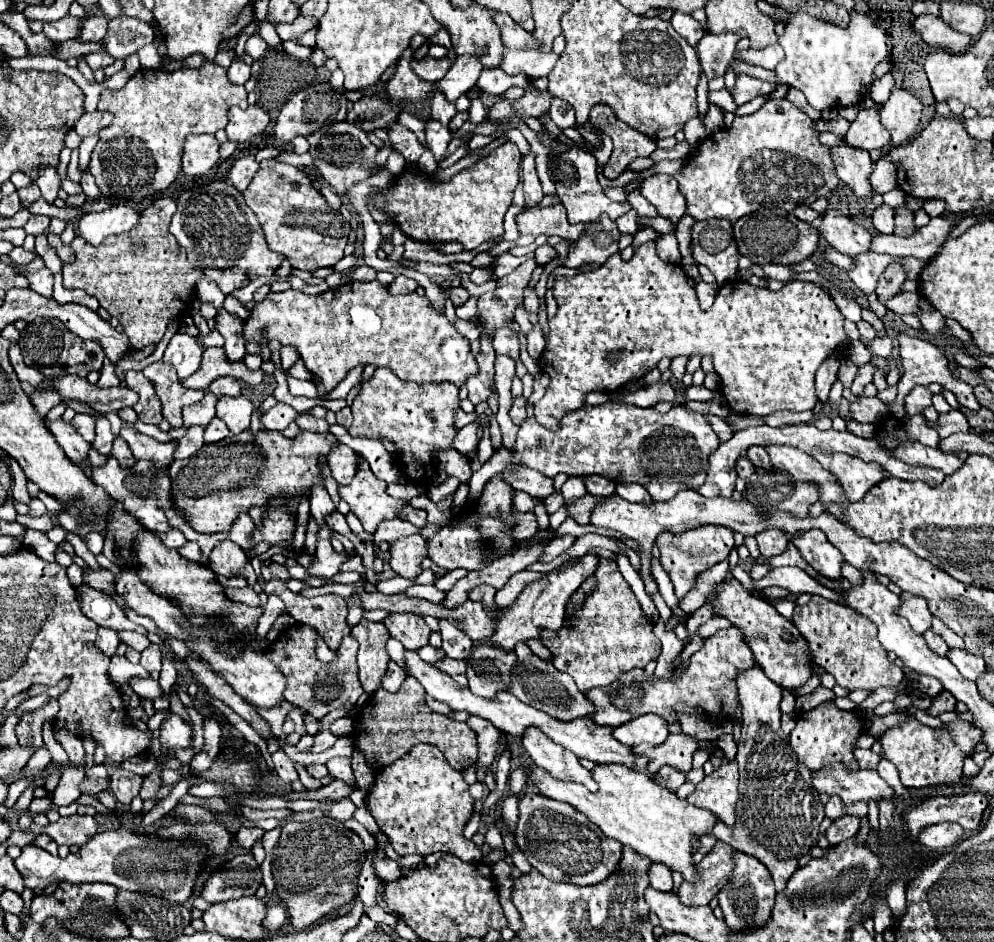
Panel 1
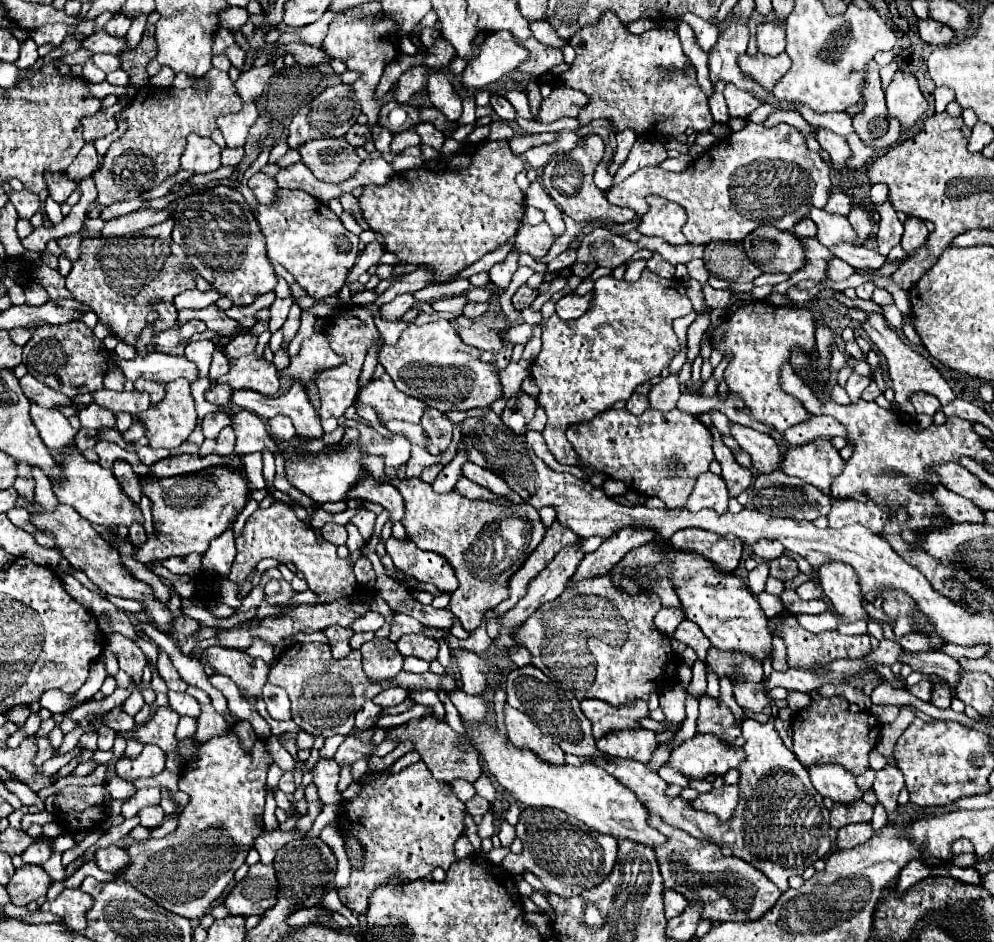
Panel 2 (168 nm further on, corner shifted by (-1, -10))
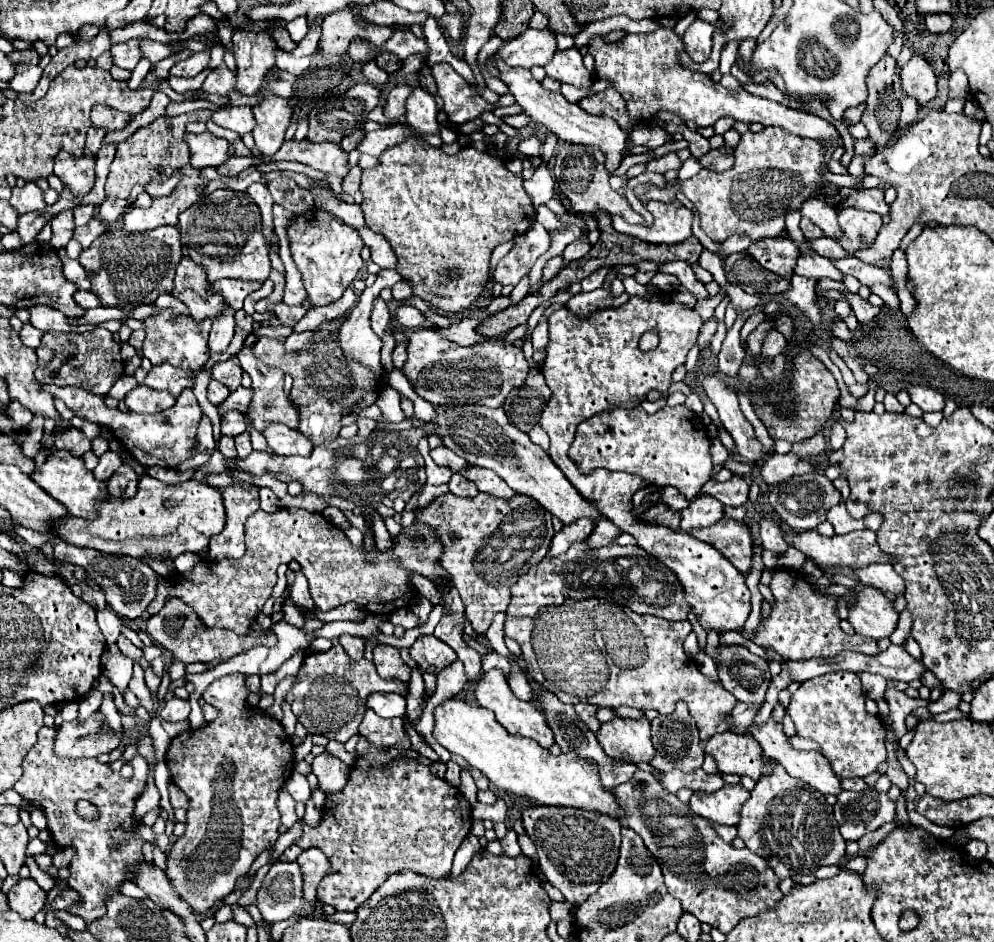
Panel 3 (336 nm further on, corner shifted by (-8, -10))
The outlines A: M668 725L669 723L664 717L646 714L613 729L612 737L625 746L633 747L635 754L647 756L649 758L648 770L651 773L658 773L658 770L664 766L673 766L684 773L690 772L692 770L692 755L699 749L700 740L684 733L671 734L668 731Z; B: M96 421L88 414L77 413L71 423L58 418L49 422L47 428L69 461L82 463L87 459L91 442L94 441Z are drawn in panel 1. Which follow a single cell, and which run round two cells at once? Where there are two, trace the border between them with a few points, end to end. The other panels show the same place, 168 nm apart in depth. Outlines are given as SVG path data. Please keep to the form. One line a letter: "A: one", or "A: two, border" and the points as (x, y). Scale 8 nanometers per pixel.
A: two, border (670, 734), (658, 745), (643, 742), (632, 746)
B: two, border (71, 422), (74, 429), (90, 443)

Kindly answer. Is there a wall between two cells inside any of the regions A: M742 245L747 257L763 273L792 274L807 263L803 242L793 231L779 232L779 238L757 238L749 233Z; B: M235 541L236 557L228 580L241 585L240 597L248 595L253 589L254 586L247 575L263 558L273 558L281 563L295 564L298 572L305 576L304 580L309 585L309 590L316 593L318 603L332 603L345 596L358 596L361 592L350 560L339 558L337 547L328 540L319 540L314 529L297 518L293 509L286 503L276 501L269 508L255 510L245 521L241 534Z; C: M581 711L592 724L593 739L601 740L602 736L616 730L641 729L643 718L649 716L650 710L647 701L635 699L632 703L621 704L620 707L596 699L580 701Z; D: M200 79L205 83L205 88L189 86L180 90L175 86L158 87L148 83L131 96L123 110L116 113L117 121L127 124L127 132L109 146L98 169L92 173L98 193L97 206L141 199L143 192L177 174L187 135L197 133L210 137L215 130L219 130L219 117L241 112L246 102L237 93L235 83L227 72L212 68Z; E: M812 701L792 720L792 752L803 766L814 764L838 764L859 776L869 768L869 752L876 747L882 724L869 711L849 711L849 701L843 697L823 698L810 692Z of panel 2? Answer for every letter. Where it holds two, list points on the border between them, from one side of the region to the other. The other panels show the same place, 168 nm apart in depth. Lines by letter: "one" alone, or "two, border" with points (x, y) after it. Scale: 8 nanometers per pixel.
A: one
B: one
C: one
D: one
E: one

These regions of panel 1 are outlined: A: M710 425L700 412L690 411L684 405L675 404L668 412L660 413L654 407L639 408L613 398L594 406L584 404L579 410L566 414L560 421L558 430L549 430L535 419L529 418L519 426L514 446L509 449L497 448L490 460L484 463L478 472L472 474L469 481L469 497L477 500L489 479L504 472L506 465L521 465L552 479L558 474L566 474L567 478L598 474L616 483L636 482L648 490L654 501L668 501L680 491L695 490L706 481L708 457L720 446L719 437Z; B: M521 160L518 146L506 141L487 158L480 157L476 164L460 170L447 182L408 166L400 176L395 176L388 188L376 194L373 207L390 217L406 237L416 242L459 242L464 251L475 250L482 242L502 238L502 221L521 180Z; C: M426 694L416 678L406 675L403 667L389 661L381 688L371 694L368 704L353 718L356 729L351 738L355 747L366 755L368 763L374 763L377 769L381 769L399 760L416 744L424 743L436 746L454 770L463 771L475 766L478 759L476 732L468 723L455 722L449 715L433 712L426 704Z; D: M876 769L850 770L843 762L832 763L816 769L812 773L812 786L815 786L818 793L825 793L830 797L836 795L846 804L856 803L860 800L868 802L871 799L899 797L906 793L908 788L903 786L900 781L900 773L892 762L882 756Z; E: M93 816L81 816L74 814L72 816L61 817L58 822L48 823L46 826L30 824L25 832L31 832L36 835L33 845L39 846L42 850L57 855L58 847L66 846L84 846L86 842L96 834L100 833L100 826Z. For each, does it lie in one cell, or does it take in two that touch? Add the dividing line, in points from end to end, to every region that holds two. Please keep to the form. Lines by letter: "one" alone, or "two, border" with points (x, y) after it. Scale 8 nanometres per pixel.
A: one
B: one
C: two, border (407, 675), (396, 691), (388, 691), (381, 688)
D: two, border (876, 770), (892, 788), (896, 796)
E: two, border (36, 836), (45, 833), (58, 846)

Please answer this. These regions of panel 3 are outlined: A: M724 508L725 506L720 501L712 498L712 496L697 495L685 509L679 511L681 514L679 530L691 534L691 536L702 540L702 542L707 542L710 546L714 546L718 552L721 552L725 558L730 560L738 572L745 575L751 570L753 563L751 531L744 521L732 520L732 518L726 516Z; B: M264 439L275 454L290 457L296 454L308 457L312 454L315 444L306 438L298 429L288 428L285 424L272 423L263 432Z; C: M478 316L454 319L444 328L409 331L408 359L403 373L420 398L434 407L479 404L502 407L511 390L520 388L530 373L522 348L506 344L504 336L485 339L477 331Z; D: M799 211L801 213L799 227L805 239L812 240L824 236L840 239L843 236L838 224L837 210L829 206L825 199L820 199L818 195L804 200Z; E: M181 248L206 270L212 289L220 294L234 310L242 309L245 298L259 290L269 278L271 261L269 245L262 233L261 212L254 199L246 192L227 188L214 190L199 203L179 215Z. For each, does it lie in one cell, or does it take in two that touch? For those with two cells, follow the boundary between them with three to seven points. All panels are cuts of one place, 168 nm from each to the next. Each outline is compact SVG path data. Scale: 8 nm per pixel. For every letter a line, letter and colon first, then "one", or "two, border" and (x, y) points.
A: two, border (724, 514), (714, 523), (693, 527), (689, 532)
B: one
C: two, border (437, 327), (437, 331), (444, 338), (462, 346), (471, 345), (484, 339)
D: two, border (801, 217), (807, 217), (824, 235)
E: two, border (213, 283), (221, 278), (254, 280), (261, 283)

